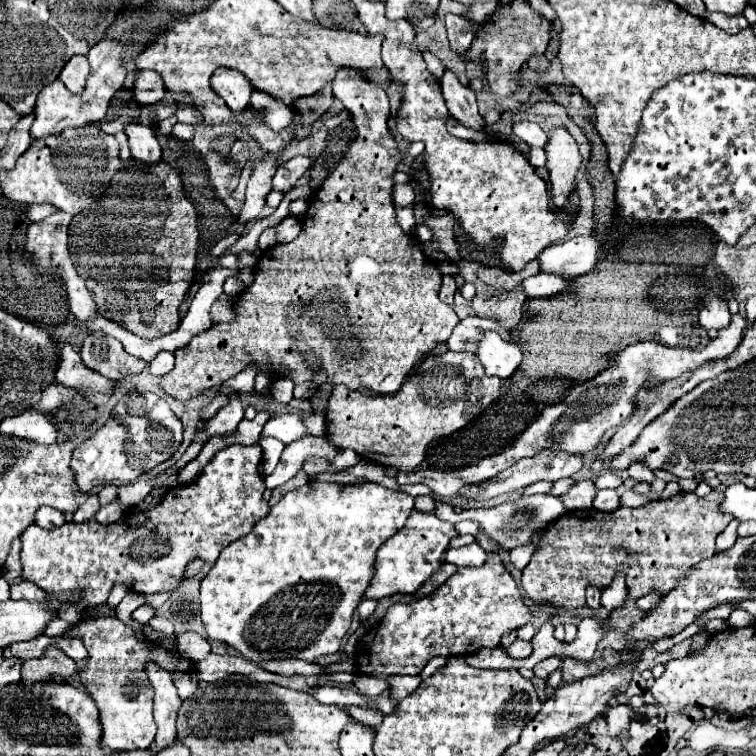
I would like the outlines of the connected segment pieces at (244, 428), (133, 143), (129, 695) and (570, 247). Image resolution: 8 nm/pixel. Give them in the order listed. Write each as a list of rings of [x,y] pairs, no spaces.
[[[264,408],[264,410],[260,410],[260,412],[256,414],[254,420],[242,420],[242,422],[238,424],[236,432],[232,432],[232,434],[228,434],[228,436],[212,436],[212,438],[208,440],[208,444],[218,442],[218,444],[224,444],[224,448],[230,446],[230,444],[244,444],[244,446],[256,444],[262,428],[264,428],[264,424],[270,420],[270,416],[272,416],[272,410],[270,410],[270,408]]]
[[[134,122],[134,124],[124,124],[124,132],[130,142],[132,158],[136,158],[138,162],[144,162],[144,164],[158,162],[162,158],[160,144],[158,144],[152,128],[148,128],[146,124]]]
[[[114,616],[86,618],[62,634],[64,638],[80,638],[88,650],[88,664],[80,672],[80,682],[88,688],[100,710],[102,722],[102,746],[106,752],[114,750],[138,750],[150,748],[156,736],[156,722],[152,716],[154,706],[154,690],[144,674],[144,662],[156,660],[166,670],[184,670],[188,672],[188,658],[170,654],[162,648],[154,648],[152,652],[144,650],[138,642],[134,630],[122,624]]]
[[[588,234],[562,244],[544,248],[538,256],[540,272],[556,272],[558,276],[580,276],[596,268],[600,252],[600,238]]]

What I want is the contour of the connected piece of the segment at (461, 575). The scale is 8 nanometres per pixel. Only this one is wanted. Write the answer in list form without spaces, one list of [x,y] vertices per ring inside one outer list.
[[[486,552],[488,560],[480,568],[458,568],[442,586],[432,594],[412,602],[394,604],[388,608],[382,622],[370,628],[356,646],[356,666],[360,674],[370,674],[376,678],[388,678],[392,674],[420,674],[420,670],[434,656],[466,656],[480,648],[494,648],[500,644],[500,636],[508,630],[518,630],[520,626],[532,622],[532,608],[524,602],[522,592],[514,576],[506,570],[500,552]]]

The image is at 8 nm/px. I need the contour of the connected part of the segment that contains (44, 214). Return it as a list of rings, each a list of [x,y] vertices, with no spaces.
[[[30,204],[28,206],[28,214],[26,214],[26,220],[30,222],[36,222],[36,220],[44,220],[52,214],[56,214],[58,208],[54,208],[52,204]]]

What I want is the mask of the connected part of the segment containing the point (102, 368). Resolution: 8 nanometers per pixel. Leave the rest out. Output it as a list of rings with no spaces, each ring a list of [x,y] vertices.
[[[90,332],[86,336],[80,356],[88,368],[100,372],[110,380],[142,372],[142,368],[146,366],[144,360],[130,356],[116,338],[102,332]]]

